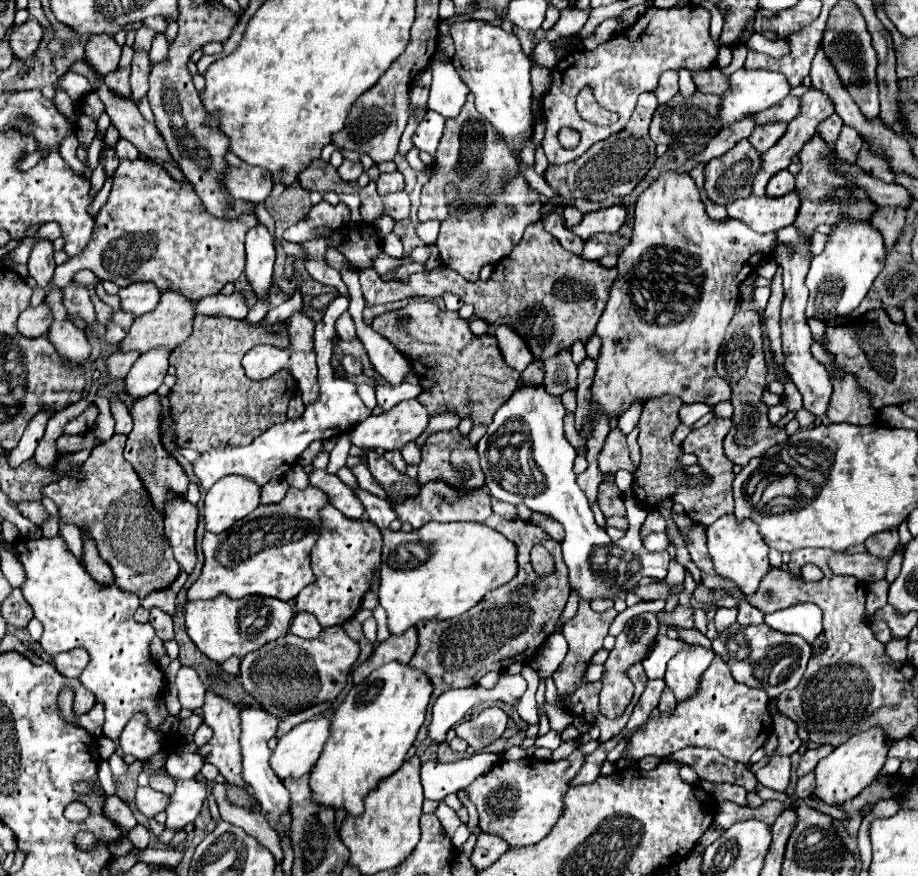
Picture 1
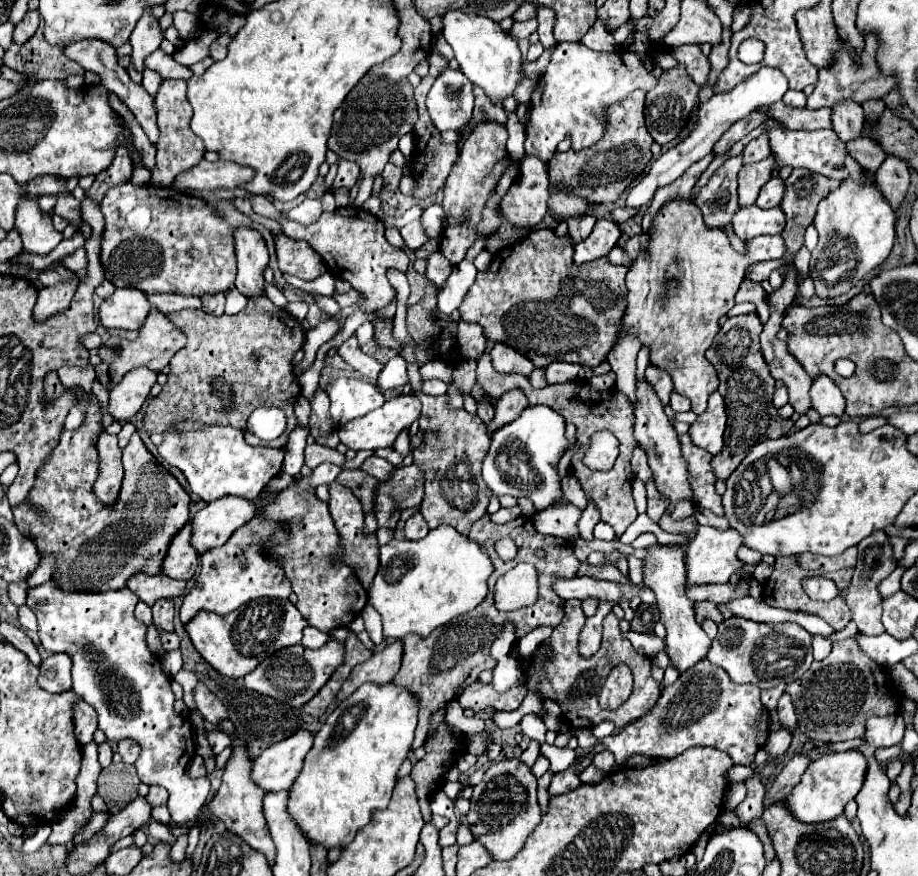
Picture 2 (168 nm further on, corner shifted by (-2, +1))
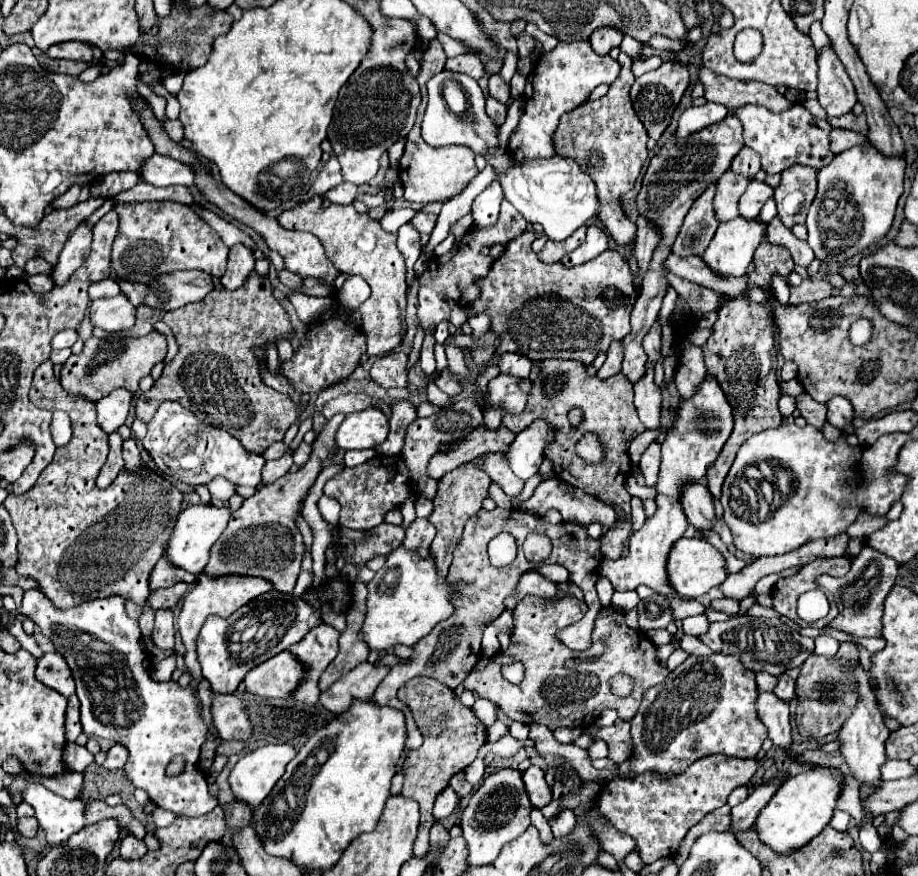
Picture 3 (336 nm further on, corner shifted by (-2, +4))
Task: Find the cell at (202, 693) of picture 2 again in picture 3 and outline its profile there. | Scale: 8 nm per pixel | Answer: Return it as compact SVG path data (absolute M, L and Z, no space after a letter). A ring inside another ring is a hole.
M212 694L212 714L214 726L222 740L242 740L250 738L250 720L246 716L246 702L234 694Z

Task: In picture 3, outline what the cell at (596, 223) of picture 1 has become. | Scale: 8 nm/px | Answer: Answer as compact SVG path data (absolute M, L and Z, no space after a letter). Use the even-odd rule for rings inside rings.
M588 226L584 244L580 244L580 248L570 252L570 256L566 256L566 260L562 260L562 264L564 264L564 268L572 268L572 266L578 266L578 264L584 264L584 262L600 256L606 248L608 248L606 232L602 228L598 228L598 226Z

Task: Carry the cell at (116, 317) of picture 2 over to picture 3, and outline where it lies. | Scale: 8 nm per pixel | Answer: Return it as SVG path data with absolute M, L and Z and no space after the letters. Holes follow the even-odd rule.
M122 294L114 298L92 300L90 306L90 322L108 332L120 332L134 326L136 308Z

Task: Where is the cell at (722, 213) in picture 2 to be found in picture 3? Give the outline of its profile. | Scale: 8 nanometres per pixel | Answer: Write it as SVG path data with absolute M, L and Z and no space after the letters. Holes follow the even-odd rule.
M710 186L690 208L690 212L684 218L684 224L678 232L676 242L672 244L672 252L678 256L702 256L706 246L710 244L718 220L712 212L712 198L714 198L714 186Z

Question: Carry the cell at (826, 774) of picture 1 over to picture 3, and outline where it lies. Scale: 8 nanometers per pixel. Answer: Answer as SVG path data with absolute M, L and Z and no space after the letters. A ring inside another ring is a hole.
M820 768L820 770L804 770L798 776L788 778L772 796L770 804L762 808L758 820L754 822L754 830L762 844L772 848L776 854L792 854L798 848L806 846L834 814L834 806L840 794L842 772L834 768Z

